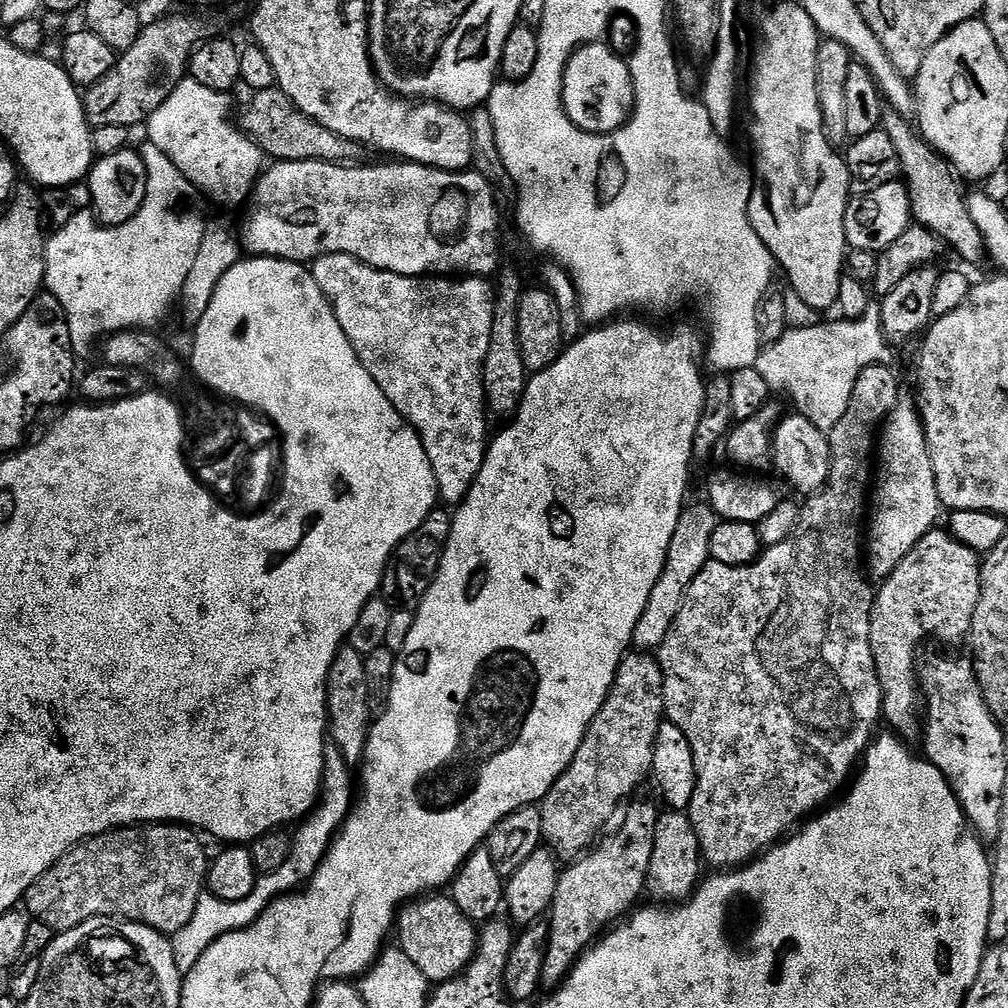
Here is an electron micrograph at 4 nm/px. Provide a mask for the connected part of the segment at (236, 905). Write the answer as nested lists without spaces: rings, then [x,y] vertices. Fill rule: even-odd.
[[[329,747],[324,753],[324,782],[320,788],[320,799],[311,815],[295,829],[297,832],[296,836],[294,832],[290,858],[283,862],[277,872],[261,875],[256,881],[253,892],[248,897],[242,898],[241,901],[224,901],[211,894],[200,897],[194,918],[190,918],[190,922],[186,922],[186,926],[171,937],[172,949],[181,973],[187,974],[196,965],[198,958],[202,958],[204,951],[219,936],[225,936],[250,926],[271,906],[273,900],[277,900],[280,896],[287,896],[289,892],[303,889],[307,885],[320,864],[323,863],[325,856],[328,855],[328,850],[331,848],[337,832],[343,828],[344,823],[348,821],[348,815],[353,810],[354,792],[352,796],[351,771],[353,772],[353,769],[339,748]]]

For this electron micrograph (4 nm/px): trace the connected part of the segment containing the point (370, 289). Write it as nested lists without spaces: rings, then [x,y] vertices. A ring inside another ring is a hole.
[[[326,254],[320,256],[317,260],[311,261],[310,271],[312,276],[320,283],[320,287],[328,293],[328,299],[332,301],[332,306],[336,310],[336,317],[352,340],[352,345],[360,356],[360,361],[364,363],[366,370],[370,370],[370,374],[378,382],[378,386],[386,394],[386,398],[390,398],[392,405],[415,428],[416,433],[420,436],[420,441],[424,443],[424,449],[430,458],[430,466],[436,475],[439,499],[443,503],[445,500],[446,503],[452,504],[448,506],[459,506],[472,488],[473,480],[482,470],[482,462],[486,458],[490,443],[490,432],[488,436],[489,413],[486,411],[486,395],[484,392],[484,363],[490,350],[490,340],[494,330],[494,314],[496,313],[498,299],[493,285],[491,288],[487,279],[478,276],[437,278],[432,274],[427,276],[403,276],[393,272],[384,272],[381,268],[372,268],[368,264],[362,263],[358,257],[350,254]]]

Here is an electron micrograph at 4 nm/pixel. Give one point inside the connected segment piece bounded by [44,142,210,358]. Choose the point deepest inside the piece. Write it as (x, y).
(128, 277)

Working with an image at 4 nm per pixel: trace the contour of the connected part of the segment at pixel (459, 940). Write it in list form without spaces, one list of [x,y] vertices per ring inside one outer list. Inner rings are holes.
[[[428,894],[405,904],[398,913],[398,932],[399,928],[398,947],[422,974],[426,974],[429,982],[453,980],[476,956],[477,925],[458,910],[451,895]]]

